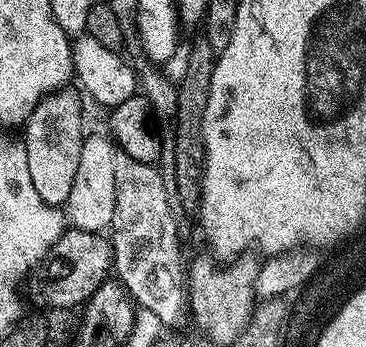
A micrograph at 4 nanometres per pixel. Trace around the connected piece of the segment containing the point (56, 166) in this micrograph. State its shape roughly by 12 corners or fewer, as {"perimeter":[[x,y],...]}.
{"perimeter":[[48,94],[23,123],[39,200],[71,196],[87,133],[82,95]]}

